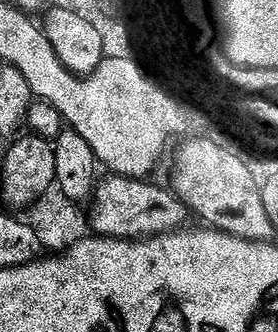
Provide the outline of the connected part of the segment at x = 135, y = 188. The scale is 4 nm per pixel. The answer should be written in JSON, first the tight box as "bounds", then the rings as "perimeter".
{"bounds":[88,173,191,239],"perimeter":[[[112,173],[106,174],[106,179],[103,178],[96,184],[96,190],[93,192],[91,198],[91,206],[93,205],[93,212],[88,212],[88,221],[92,234],[97,237],[104,237],[106,239],[151,239],[155,235],[167,235],[171,231],[180,231],[186,226],[185,223],[188,219],[191,219],[191,212],[185,207],[183,201],[177,199],[177,196],[173,194],[172,190],[168,186],[156,187],[155,184],[149,183],[153,181],[146,181],[145,179],[129,179],[126,175],[115,175]]]}

